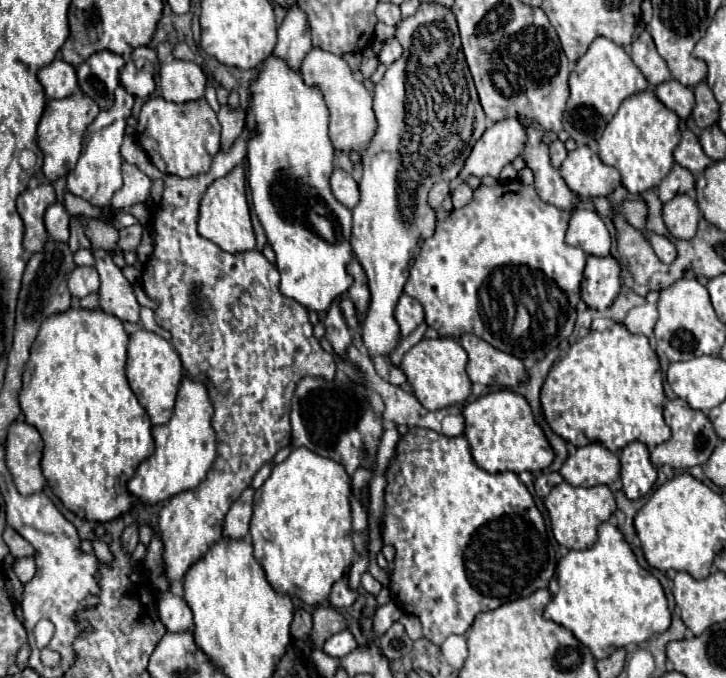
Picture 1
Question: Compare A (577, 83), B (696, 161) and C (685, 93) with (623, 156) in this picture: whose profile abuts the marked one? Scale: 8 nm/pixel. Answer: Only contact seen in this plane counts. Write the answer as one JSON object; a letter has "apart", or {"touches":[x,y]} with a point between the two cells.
{"A":{"touches":[616,112]},"B":{"touches":[676,147]},"C":{"touches":[664,105]}}

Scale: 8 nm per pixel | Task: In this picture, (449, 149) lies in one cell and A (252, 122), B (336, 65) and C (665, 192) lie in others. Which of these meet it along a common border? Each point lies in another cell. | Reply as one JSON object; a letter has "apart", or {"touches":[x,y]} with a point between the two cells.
{"A":{"touches":[350,235]},"B":{"touches":[374,118]},"C":"apart"}

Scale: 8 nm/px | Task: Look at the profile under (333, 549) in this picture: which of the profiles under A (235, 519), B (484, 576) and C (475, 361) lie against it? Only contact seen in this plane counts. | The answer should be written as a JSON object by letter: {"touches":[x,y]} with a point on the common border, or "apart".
{"A":{"touches":[251,514]},"B":"apart","C":"apart"}

